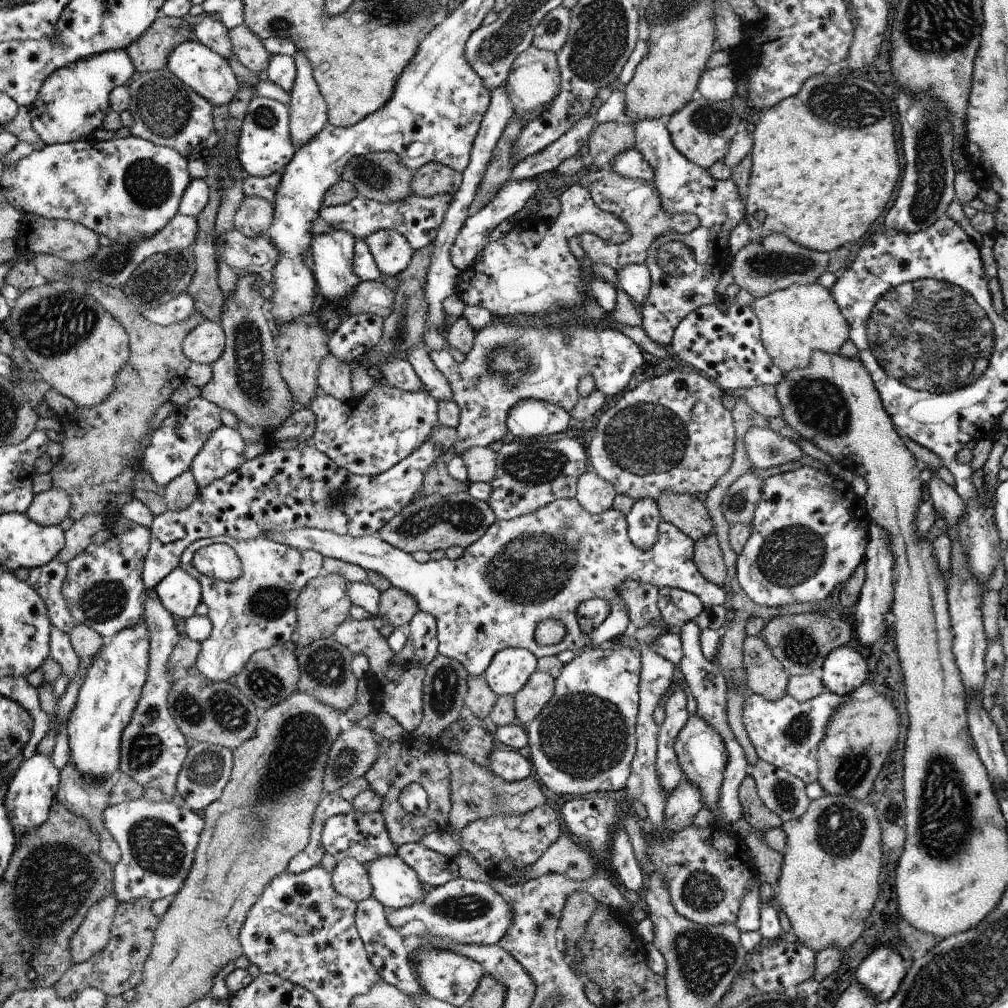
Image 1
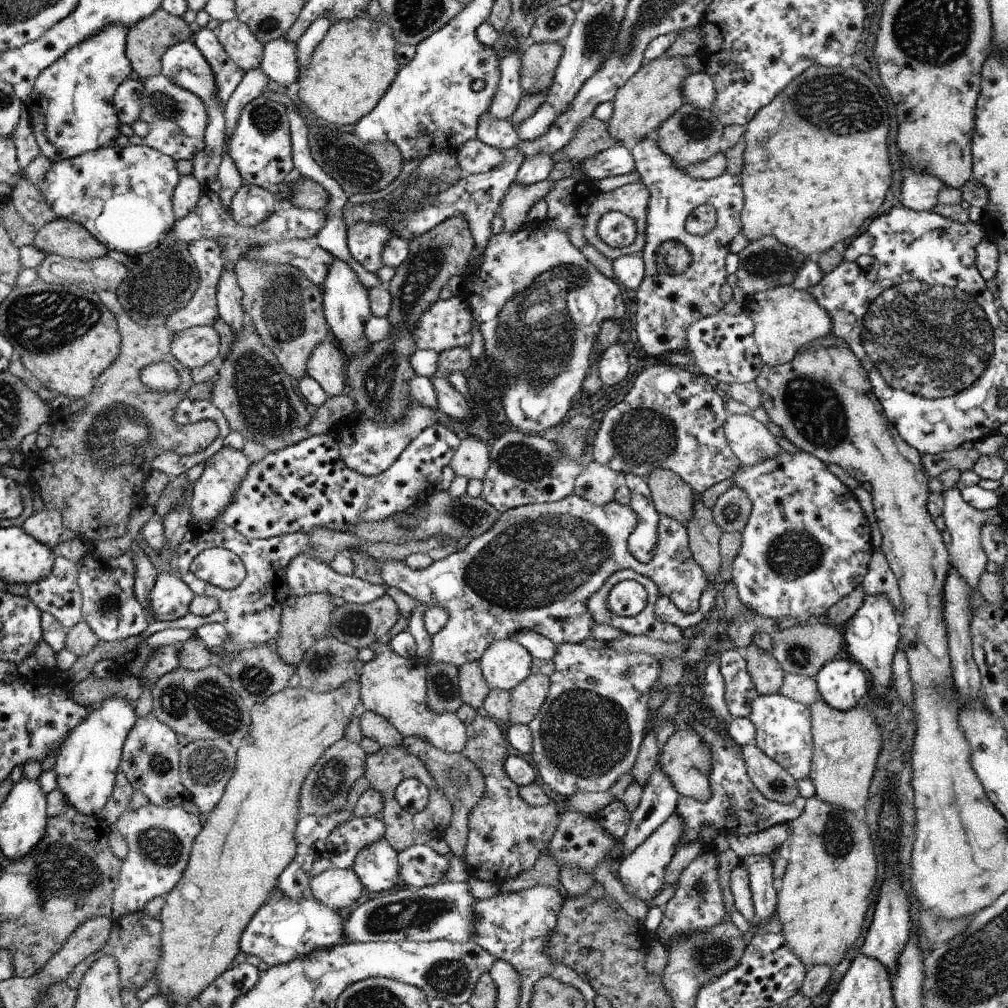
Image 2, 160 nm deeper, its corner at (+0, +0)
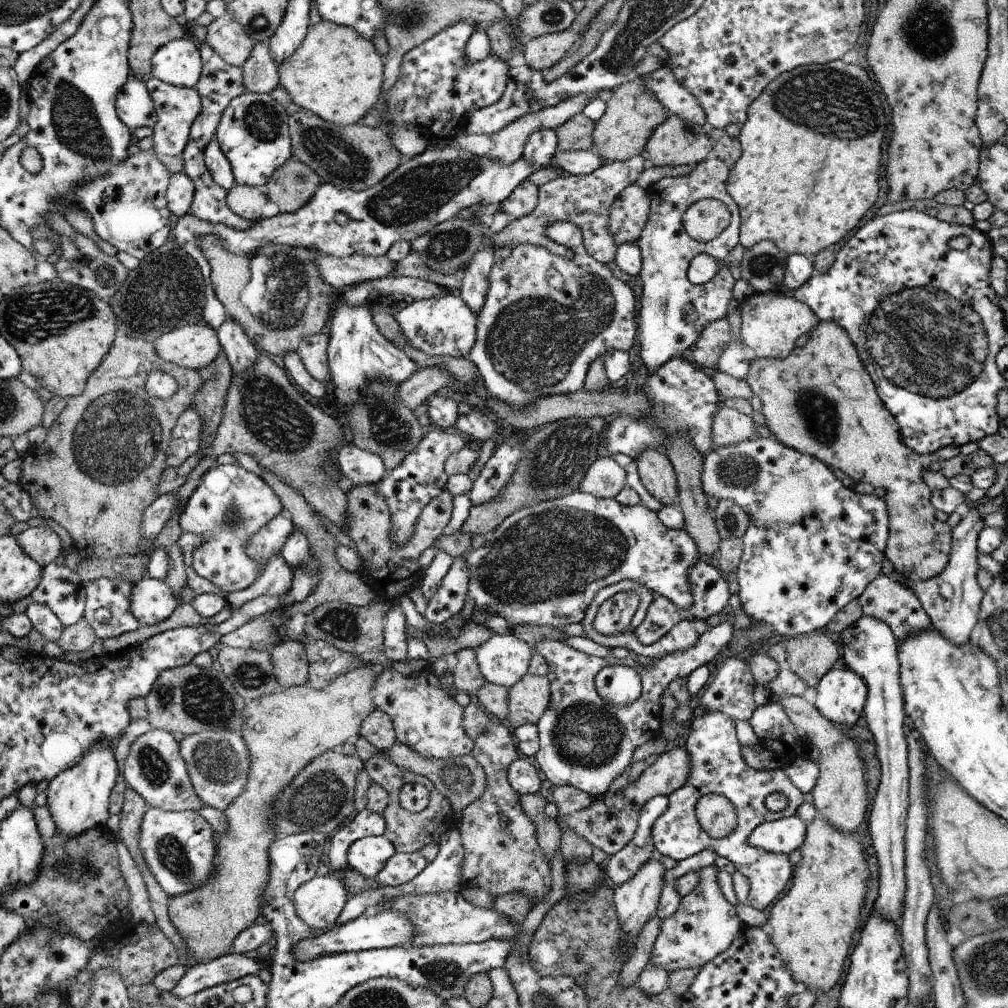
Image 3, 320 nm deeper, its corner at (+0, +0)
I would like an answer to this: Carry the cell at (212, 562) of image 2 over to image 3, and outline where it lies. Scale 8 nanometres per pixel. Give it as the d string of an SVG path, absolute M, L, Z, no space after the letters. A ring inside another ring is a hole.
M239 463L217 465L208 470L178 520L183 532L208 538L193 552L195 572L218 586L225 595L249 588L265 568L262 562L246 554L246 542L258 532L258 528L282 512L284 509L280 498L270 486Z

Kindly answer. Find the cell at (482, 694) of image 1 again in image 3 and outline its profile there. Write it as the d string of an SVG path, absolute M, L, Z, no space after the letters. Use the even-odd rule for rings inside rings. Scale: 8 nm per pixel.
M472 646L460 650L452 657L450 671L454 687L468 696L475 695L486 682L480 673L475 650Z

